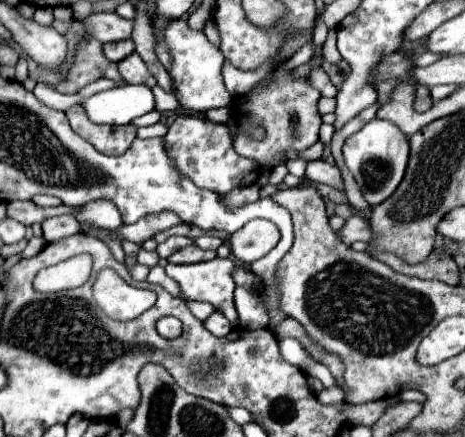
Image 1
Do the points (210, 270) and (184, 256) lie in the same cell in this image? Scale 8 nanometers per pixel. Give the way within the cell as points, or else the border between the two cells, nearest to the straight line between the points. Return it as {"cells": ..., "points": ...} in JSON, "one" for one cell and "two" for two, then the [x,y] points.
{"cells":"two","points":[[169,263],[195,264],[202,263],[205,261],[212,261],[213,259],[215,259],[215,257],[218,256]]}

